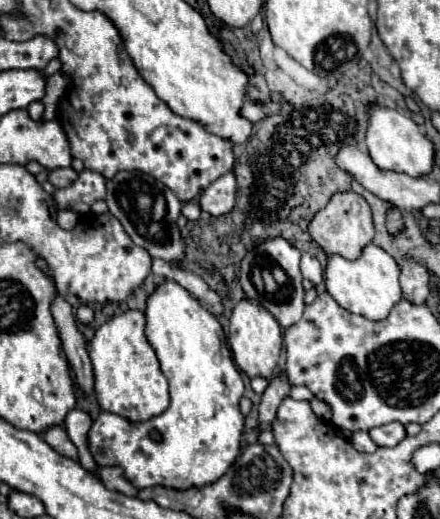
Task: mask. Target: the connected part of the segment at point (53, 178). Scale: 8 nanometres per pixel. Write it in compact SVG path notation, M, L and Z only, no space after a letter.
M55 168L49 172L47 180L55 186L55 188L63 188L69 186L69 182L73 182L77 178L77 172L73 168Z

